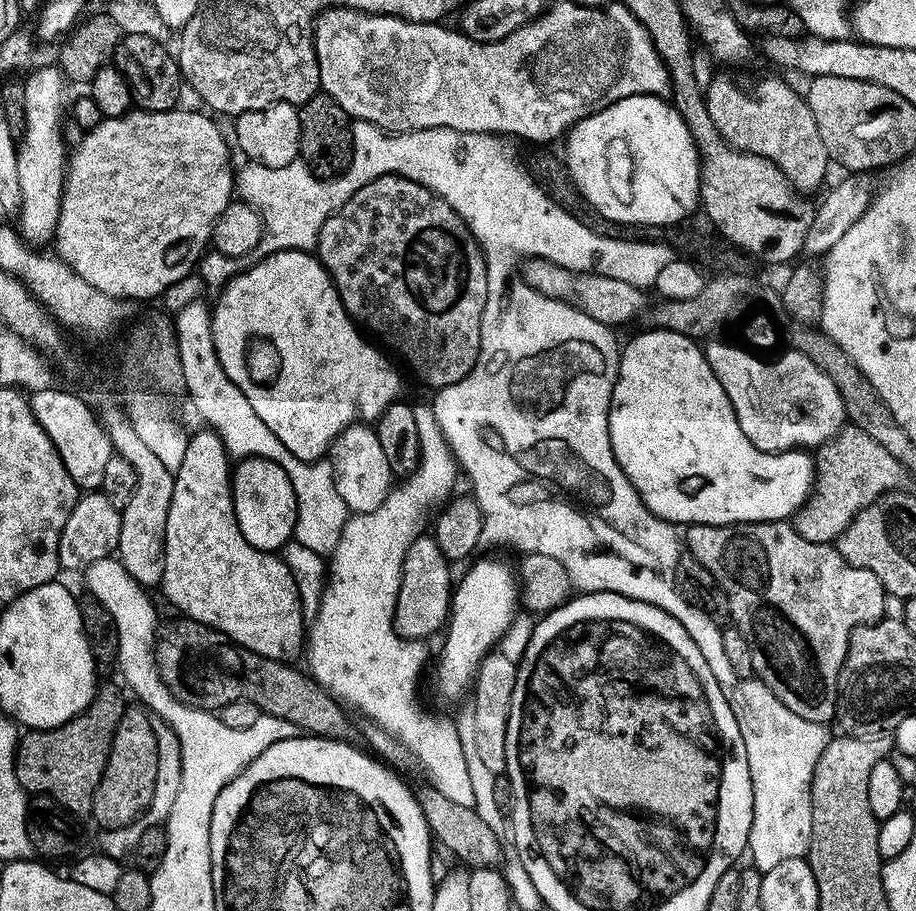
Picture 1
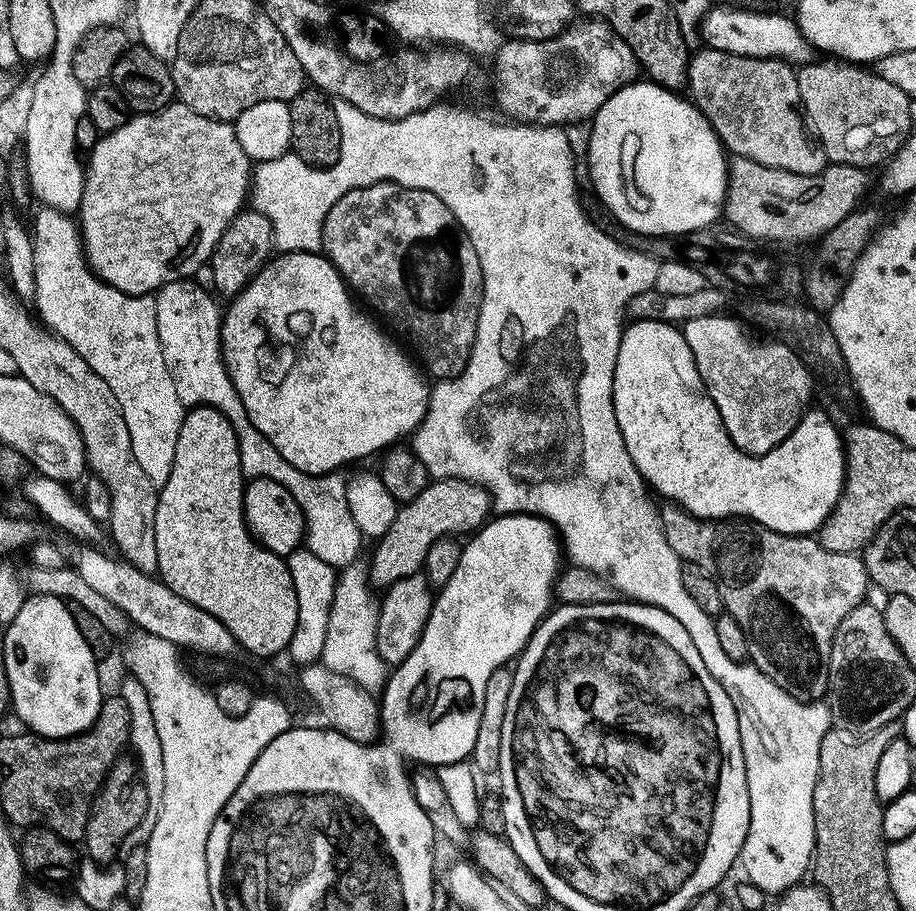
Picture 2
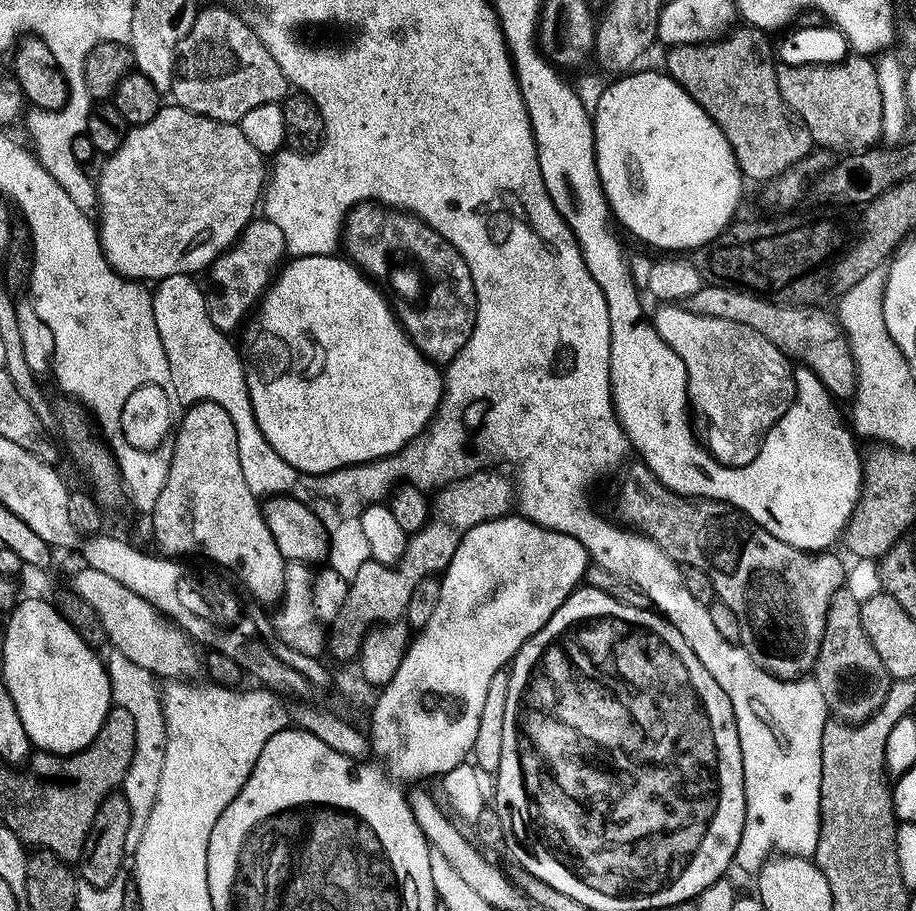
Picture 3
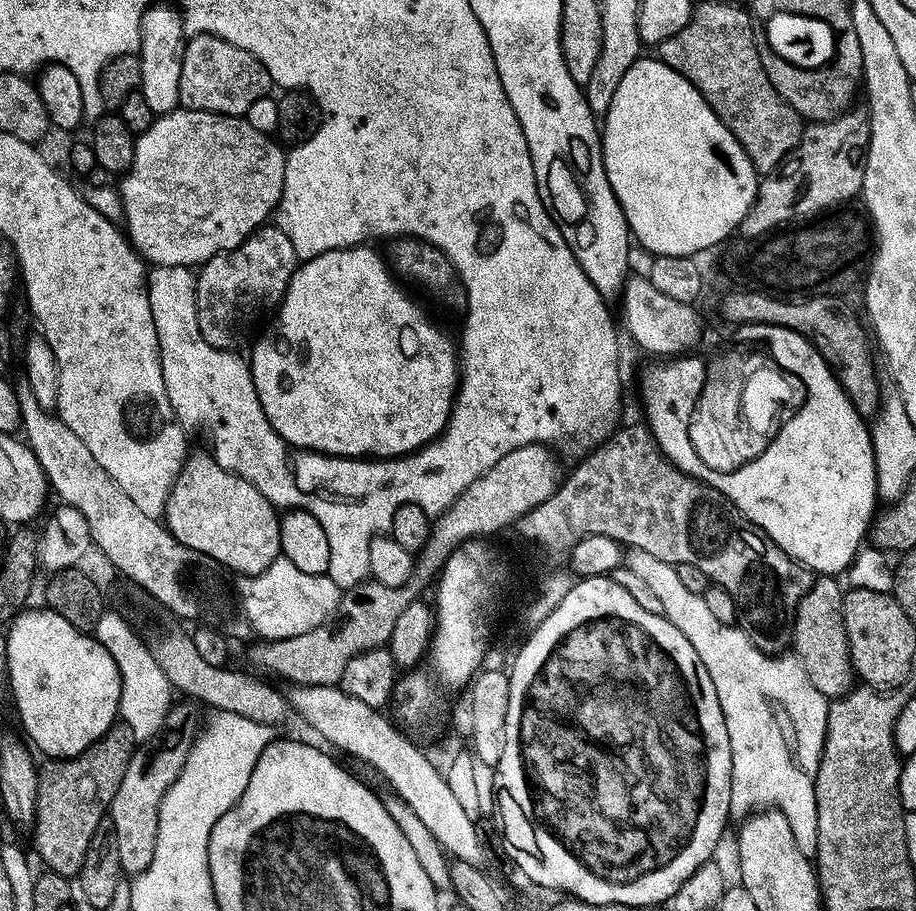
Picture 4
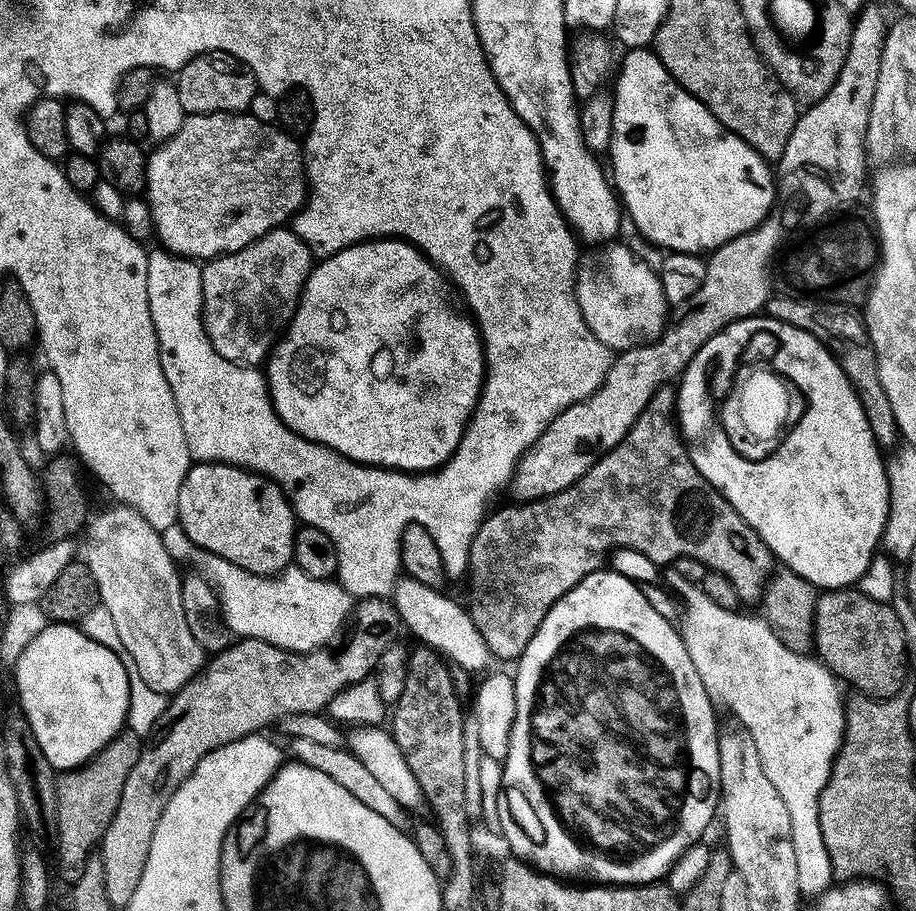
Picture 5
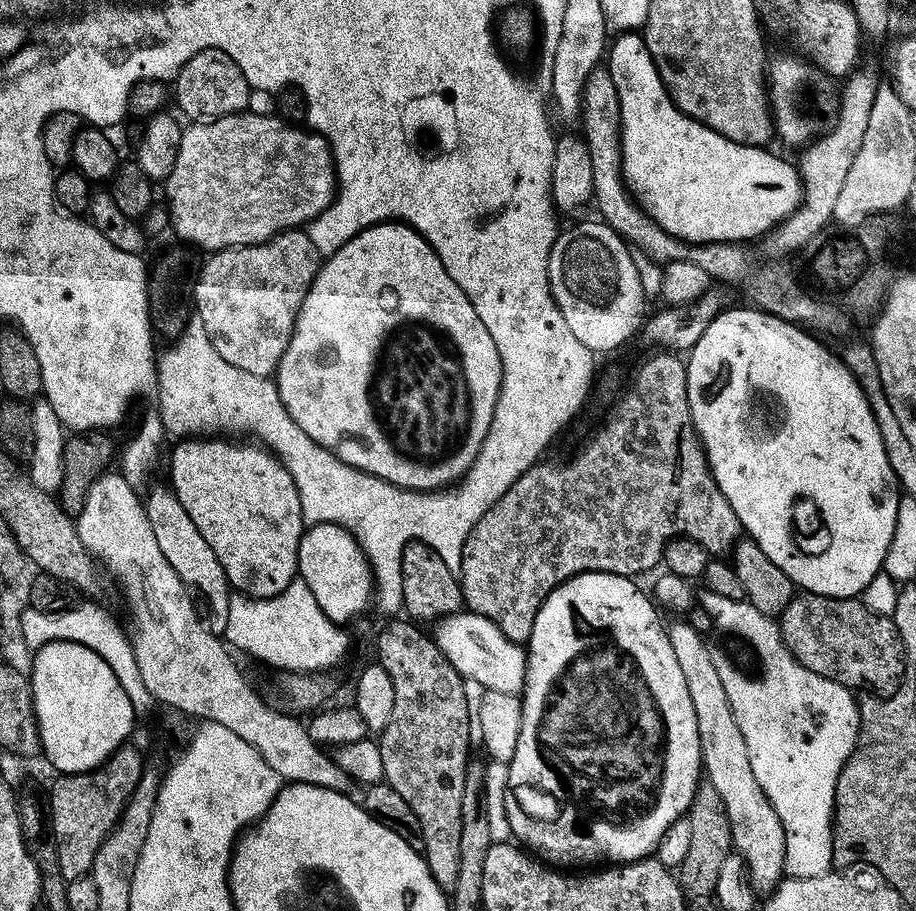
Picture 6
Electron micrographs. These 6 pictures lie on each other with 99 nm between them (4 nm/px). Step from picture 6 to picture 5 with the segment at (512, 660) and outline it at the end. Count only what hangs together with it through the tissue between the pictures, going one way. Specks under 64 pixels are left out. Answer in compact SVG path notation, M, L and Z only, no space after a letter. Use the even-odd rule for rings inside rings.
M401 575L392 588L391 603L396 605L396 613L400 615L400 623L417 636L421 645L431 648L445 661L457 664L468 672L483 673L489 667L490 653L486 642L482 642L482 634L478 634L478 626L470 618L467 607L448 596L440 596L437 589L418 582L412 576Z

